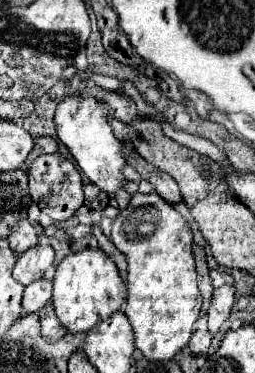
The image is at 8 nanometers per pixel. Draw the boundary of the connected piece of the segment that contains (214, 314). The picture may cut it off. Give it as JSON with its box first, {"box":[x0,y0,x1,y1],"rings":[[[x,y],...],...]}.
{"box":[209,285,235,335],"rings":[[[223,285],[219,289],[213,291],[213,299],[211,299],[211,307],[209,307],[209,333],[215,335],[221,327],[221,323],[229,317],[231,307],[235,301],[235,289],[231,285]]]}

